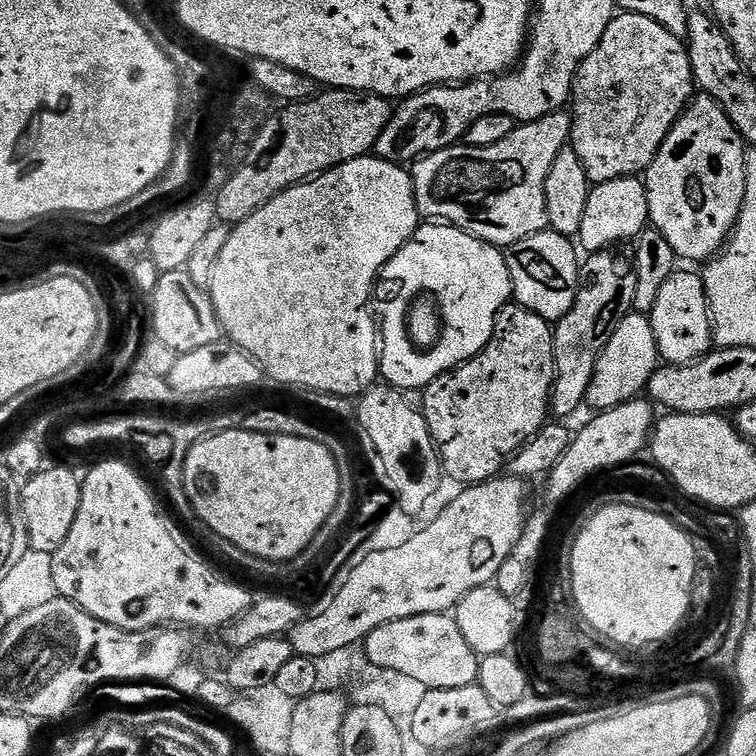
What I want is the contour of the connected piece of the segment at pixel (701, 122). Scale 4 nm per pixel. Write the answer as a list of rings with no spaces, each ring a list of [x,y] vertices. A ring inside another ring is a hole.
[[[696,94],[692,97],[691,104],[685,108],[684,113],[678,118],[678,122],[670,130],[668,137],[662,142],[662,146],[658,150],[658,154],[654,158],[654,162],[648,168],[647,172],[643,173],[642,179],[644,188],[648,191],[648,219],[651,227],[662,234],[662,238],[666,238],[666,242],[670,242],[670,246],[674,246],[677,257],[681,261],[684,260],[700,260],[699,262],[707,262],[717,255],[728,242],[728,237],[731,236],[733,228],[735,228],[740,211],[744,205],[744,195],[746,194],[746,145],[744,139],[738,134],[738,130],[730,122],[728,115],[722,110],[722,106],[714,98],[703,94]]]

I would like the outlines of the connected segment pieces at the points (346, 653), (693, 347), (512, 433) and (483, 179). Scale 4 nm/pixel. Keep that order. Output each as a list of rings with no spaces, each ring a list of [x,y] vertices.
[[[355,647],[346,650],[334,650],[334,654],[323,656],[316,660],[318,666],[318,689],[328,690],[333,687],[331,672],[352,672],[354,679],[358,680],[356,688],[356,704],[362,706],[378,706],[378,710],[386,710],[390,718],[394,718],[394,726],[412,725],[416,707],[426,698],[428,688],[422,686],[414,678],[409,678],[406,674],[398,674],[398,670],[386,670],[374,666],[369,660],[364,659],[363,651]]]
[[[677,270],[670,278],[666,278],[662,290],[658,294],[658,302],[654,302],[654,310],[650,313],[652,329],[656,345],[660,351],[661,361],[669,364],[695,364],[713,351],[714,341],[712,339],[712,315],[708,312],[708,299],[704,293],[704,281],[699,275],[692,272]]]
[[[510,302],[498,314],[488,345],[477,356],[459,364],[453,372],[442,374],[423,389],[422,411],[447,479],[449,476],[457,480],[460,486],[484,484],[487,480],[497,479],[515,452],[549,423],[552,387],[556,381],[553,331],[549,321],[526,310],[521,304]]]
[[[567,111],[552,112],[546,118],[532,124],[520,124],[502,142],[485,148],[453,146],[437,152],[429,152],[411,165],[414,198],[421,217],[432,222],[453,224],[474,238],[495,244],[507,250],[511,244],[527,236],[533,236],[548,228],[546,214],[546,178],[554,158],[563,148],[569,147],[572,139],[572,117]]]

